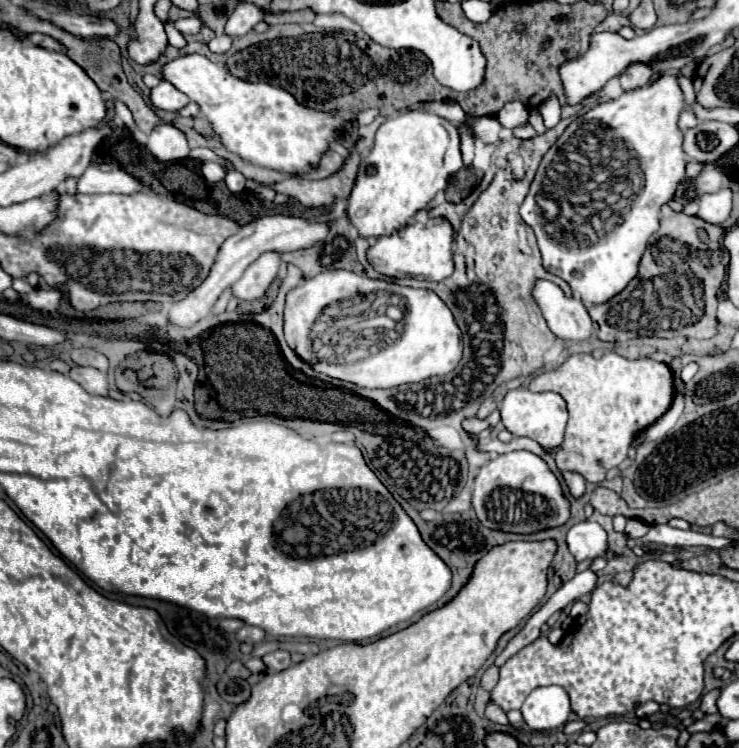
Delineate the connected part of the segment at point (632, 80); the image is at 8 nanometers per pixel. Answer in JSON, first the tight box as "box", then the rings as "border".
{"box":[621,62,653,90],"border":[[[633,62],[627,66],[627,70],[621,74],[621,86],[625,90],[633,90],[639,86],[645,86],[653,76],[651,66],[647,66],[645,62]]]}

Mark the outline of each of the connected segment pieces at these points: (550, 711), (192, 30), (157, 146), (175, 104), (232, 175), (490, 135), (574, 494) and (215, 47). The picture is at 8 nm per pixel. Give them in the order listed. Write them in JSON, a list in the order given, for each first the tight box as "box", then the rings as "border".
[{"box":[521,686,571,732],"border":[[[561,686],[535,688],[521,706],[523,720],[531,730],[549,732],[563,726],[571,714],[569,696]]]},{"box":[175,17,203,34],"border":[[[195,17],[175,20],[175,28],[177,28],[179,32],[183,32],[183,34],[197,34],[201,26],[203,26],[203,24],[201,24],[200,19]]]},{"box":[146,122,189,162],"border":[[[161,122],[149,134],[146,149],[161,162],[183,160],[189,156],[189,144],[185,132],[175,126],[175,122]]]},{"box":[149,80,189,112],"border":[[[161,80],[155,88],[151,88],[149,100],[157,110],[169,110],[169,112],[179,110],[189,102],[189,98],[183,92],[179,92],[177,88],[173,88],[173,84],[165,80]]]},{"box":[225,172,245,194],"border":[[[227,172],[225,184],[233,194],[239,194],[239,192],[245,190],[245,176],[239,174],[239,172]]]},{"box":[471,118,501,144],"border":[[[479,118],[473,126],[471,126],[473,134],[477,134],[485,144],[493,144],[499,140],[499,130],[501,124],[495,118]]]},{"box":[563,472,587,498],"border":[[[563,472],[563,480],[565,480],[567,488],[569,488],[571,498],[581,498],[585,494],[587,482],[585,482],[585,478],[581,474],[577,474],[577,472]]]},{"box":[209,34,233,54],"border":[[[221,34],[221,36],[215,36],[213,40],[209,40],[209,48],[211,48],[211,52],[225,54],[231,48],[231,42],[233,42],[233,38],[229,34]]]}]

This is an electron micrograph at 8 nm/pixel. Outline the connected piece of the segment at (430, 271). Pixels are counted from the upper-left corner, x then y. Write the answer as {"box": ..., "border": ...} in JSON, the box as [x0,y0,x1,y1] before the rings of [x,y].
{"box":[367,218,453,280],"border":[[[421,218],[401,228],[397,234],[381,236],[367,250],[369,264],[389,278],[417,278],[417,280],[443,280],[453,274],[453,228],[445,218]]]}

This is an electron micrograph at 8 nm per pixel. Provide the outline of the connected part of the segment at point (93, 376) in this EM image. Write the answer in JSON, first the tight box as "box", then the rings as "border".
{"box":[67,366,109,396],"border":[[[71,366],[67,376],[71,380],[75,380],[77,384],[81,384],[89,394],[107,396],[109,380],[107,380],[107,374],[103,374],[103,372],[99,372],[95,368],[85,368],[85,366]]]}

